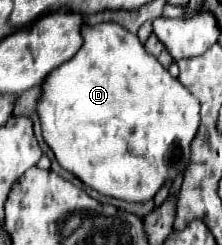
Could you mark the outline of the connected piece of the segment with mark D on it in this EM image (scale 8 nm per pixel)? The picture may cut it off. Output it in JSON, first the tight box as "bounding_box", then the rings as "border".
{"bounding_box":[38,24,200,202],"border":[[[118,24],[84,26],[82,28],[82,38],[84,38],[84,46],[78,50],[78,54],[74,58],[70,58],[68,62],[64,62],[62,66],[58,66],[56,70],[52,70],[50,76],[42,84],[44,94],[42,94],[40,104],[38,104],[38,114],[40,114],[40,122],[42,122],[44,142],[50,146],[50,150],[54,152],[58,164],[64,170],[74,174],[86,186],[94,188],[98,194],[104,194],[104,196],[110,196],[110,198],[118,198],[118,200],[126,200],[126,202],[148,202],[148,200],[152,200],[156,196],[156,192],[166,182],[174,182],[176,176],[186,170],[186,162],[190,162],[190,144],[192,144],[192,140],[194,140],[194,136],[198,132],[198,126],[200,126],[198,100],[176,78],[172,78],[168,74],[168,70],[154,56],[150,56],[144,50],[144,46],[140,44],[138,36],[128,32],[126,28],[122,28]]]}

